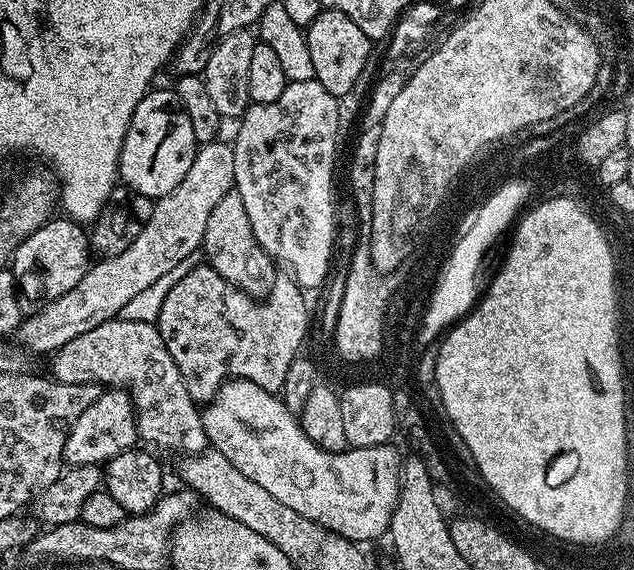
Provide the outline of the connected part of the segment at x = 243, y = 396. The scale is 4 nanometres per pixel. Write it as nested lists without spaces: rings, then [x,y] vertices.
[[[245,379],[225,380],[215,398],[203,408],[201,419],[213,450],[222,453],[240,473],[257,482],[266,493],[273,494],[282,505],[355,543],[370,541],[389,532],[393,511],[400,499],[404,460],[394,444],[343,451],[324,450],[305,435],[295,412],[289,410],[277,394]]]

